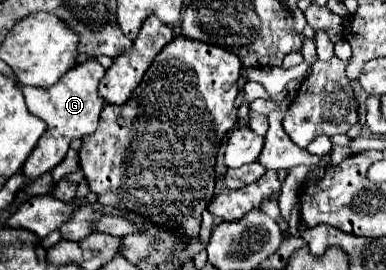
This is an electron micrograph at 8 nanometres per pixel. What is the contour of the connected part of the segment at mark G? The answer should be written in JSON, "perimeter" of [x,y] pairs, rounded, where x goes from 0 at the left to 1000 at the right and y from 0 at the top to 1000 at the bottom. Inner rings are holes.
{"perimeter":[[[225,222],[225,230],[210,230],[210,237],[189,244],[184,259],[174,259],[153,289],[153,304],[142,304],[127,326],[80,326],[80,319],[54,326],[75,415],[122,459],[111,511],[101,511],[91,556],[80,563],[80,585],[70,585],[70,600],[60,607],[60,644],[70,659],[91,667],[106,644],[137,630],[168,585],[184,519],[215,511],[215,504],[246,489],[256,422],[272,393],[272,378],[251,348],[251,319],[267,281],[272,281],[272,252],[251,222]]]}

